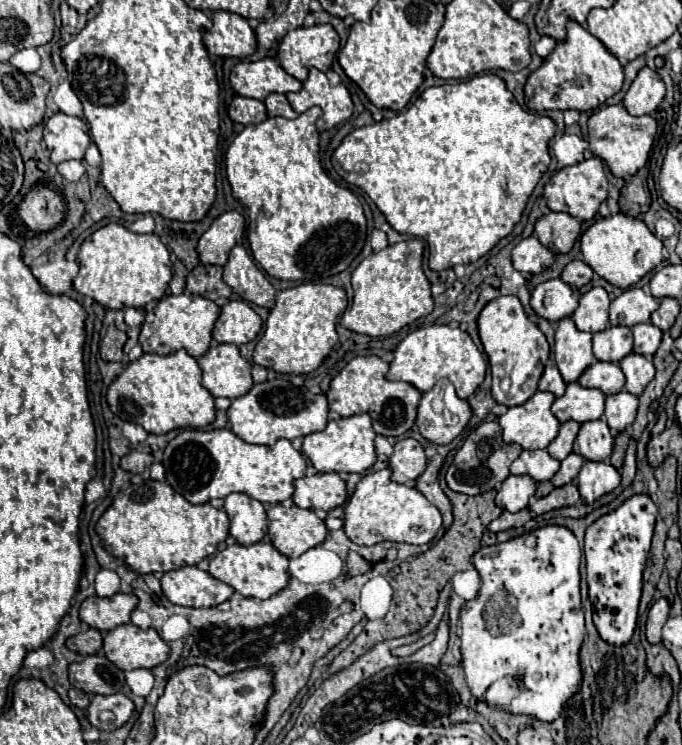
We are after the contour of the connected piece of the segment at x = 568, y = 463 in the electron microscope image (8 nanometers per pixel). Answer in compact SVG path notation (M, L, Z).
M570 452L570 456L566 456L566 460L562 460L560 470L552 478L552 484L554 486L564 486L568 482L574 482L574 478L578 476L582 464L584 464L584 458L578 456L578 452Z

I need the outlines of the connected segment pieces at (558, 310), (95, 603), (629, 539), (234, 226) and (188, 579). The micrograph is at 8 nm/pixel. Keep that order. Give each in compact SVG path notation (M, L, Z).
M552 278L538 284L532 292L530 306L534 312L550 322L558 322L578 308L580 292L566 284L562 278Z
M114 594L110 598L86 598L80 604L80 620L96 630L112 630L130 622L130 612L136 608L138 598L134 594Z
M634 494L616 510L600 516L586 530L586 572L594 606L594 624L600 636L610 644L626 644L636 628L642 570L650 552L656 512L658 508L648 494Z
M236 210L220 214L212 226L200 236L198 258L202 264L224 266L230 250L236 246L240 234L244 232L244 218Z
M196 566L170 570L162 576L160 582L164 596L178 606L210 608L228 600L234 592L232 586L212 578L208 572L202 572Z

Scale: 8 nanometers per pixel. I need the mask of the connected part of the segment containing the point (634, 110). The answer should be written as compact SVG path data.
M644 66L638 76L634 78L630 90L624 96L624 108L632 116L642 116L642 114L654 114L658 104L664 98L664 82L660 74L648 66Z

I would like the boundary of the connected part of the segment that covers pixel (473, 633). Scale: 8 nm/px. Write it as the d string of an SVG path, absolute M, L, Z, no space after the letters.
M548 524L548 526L536 528L532 532L524 532L522 536L512 538L512 542L508 540L508 542L502 542L502 544L484 546L474 554L472 564L482 578L482 586L480 586L478 596L474 600L468 600L460 610L460 624L462 624L460 652L462 652L462 668L464 668L464 674L466 674L466 682L468 682L468 688L472 690L476 700L484 698L484 692L492 682L496 682L504 674L512 674L516 678L516 692L518 692L512 698L512 702L508 704L508 710L512 714L530 714L530 716L534 716L538 720L546 720L546 722L552 722L554 718L558 718L562 706L578 690L578 684L580 684L580 678L582 678L580 676L580 664L578 664L578 652L580 652L586 630L584 630L584 612L582 612L582 606L580 606L580 572L578 572L580 556L582 556L582 552L580 552L580 546L578 546L574 532L570 532L566 526L558 526L558 524Z

